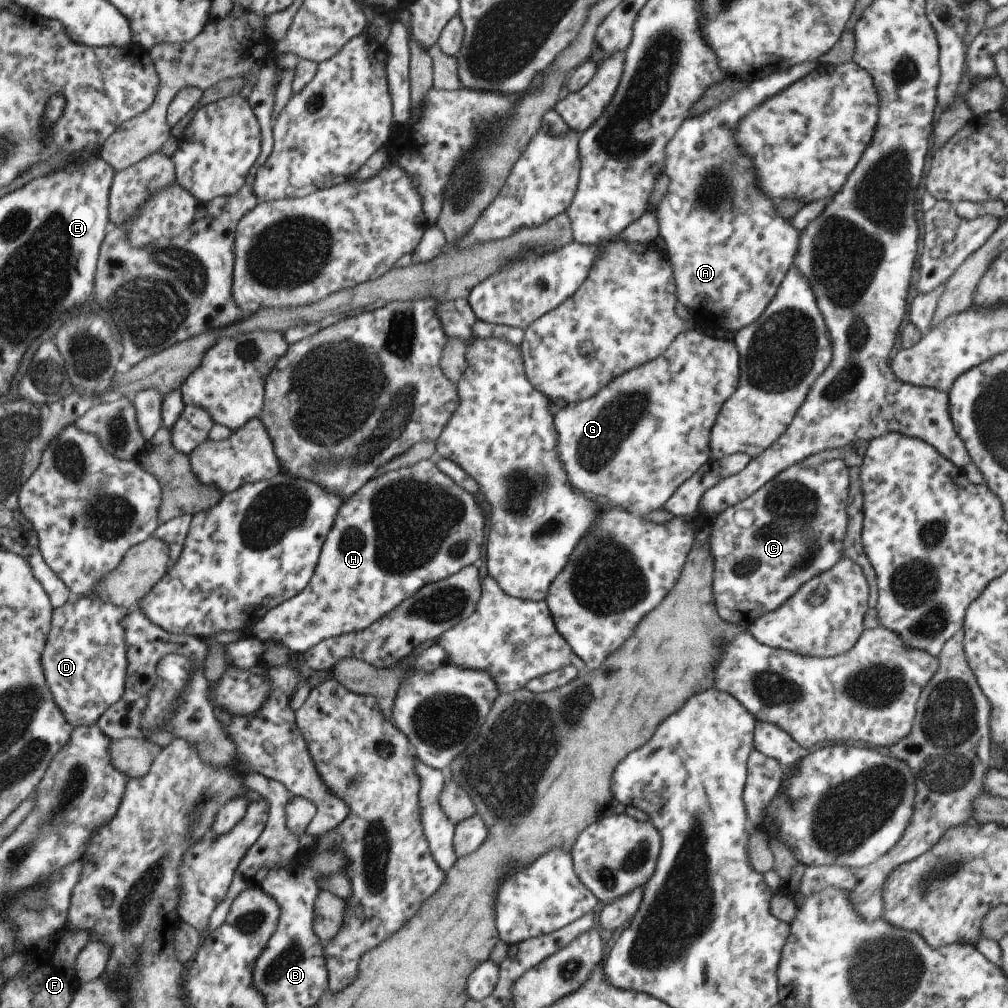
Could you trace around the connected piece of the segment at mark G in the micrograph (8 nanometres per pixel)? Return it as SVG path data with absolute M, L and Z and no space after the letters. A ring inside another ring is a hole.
M696 328L686 329L673 340L673 343L670 344L664 354L617 376L616 379L610 381L592 398L564 405L553 415L553 421L558 435L557 455L566 471L567 483L580 493L608 500L614 506L628 510L628 512L637 516L643 517L654 510L662 509L664 503L672 496L672 493L676 492L676 489L680 488L681 484L684 484L704 463L710 460L709 440L711 430L716 422L720 408L732 396L732 393L736 391L739 383L739 366L739 352L734 342L724 338L717 338L713 334L706 334L706 331L697 330Z

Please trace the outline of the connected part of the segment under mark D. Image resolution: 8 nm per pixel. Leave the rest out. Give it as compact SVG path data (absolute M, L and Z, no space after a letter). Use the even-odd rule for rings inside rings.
M94 595L72 596L72 599L63 607L58 607L51 616L50 638L43 652L43 670L54 693L55 703L63 709L64 716L73 727L96 725L126 694L128 656L126 629L122 624L126 614L127 610L105 603Z

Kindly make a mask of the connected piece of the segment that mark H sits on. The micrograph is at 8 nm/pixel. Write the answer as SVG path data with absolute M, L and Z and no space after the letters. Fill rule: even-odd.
M434 459L421 460L418 464L406 468L378 474L376 477L370 479L359 491L356 491L347 501L341 504L333 525L328 531L326 540L323 542L318 564L306 588L290 600L284 601L272 610L269 610L268 614L258 624L253 626L249 636L257 638L264 644L267 644L269 641L280 642L280 644L286 645L294 653L303 653L309 648L315 647L316 644L322 642L324 639L364 630L367 626L375 623L376 620L380 620L380 617L387 615L388 612L396 608L403 600L415 595L423 586L448 578L456 574L459 570L462 570L466 565L473 565L480 558L484 536L486 536L486 516L484 516L482 507L480 507L472 493L464 490L450 476L444 474L438 468Z

